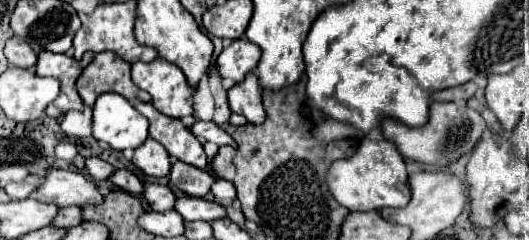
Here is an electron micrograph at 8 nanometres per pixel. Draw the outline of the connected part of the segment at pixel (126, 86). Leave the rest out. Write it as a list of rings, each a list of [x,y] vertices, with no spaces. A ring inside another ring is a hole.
[[[112,52],[96,54],[96,58],[80,74],[76,88],[86,106],[92,106],[94,100],[104,92],[116,92],[128,98],[130,102],[152,100],[148,92],[140,90],[130,80],[130,64]]]

